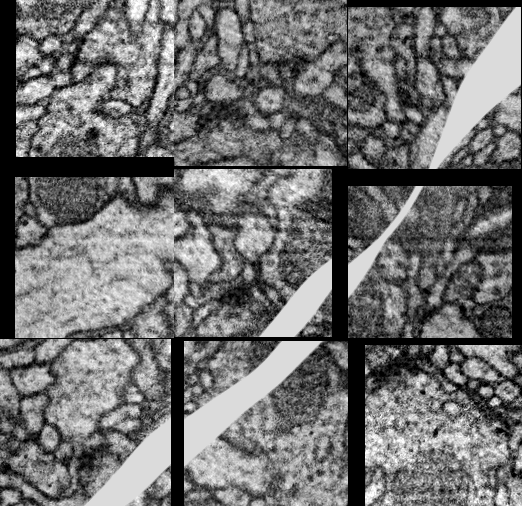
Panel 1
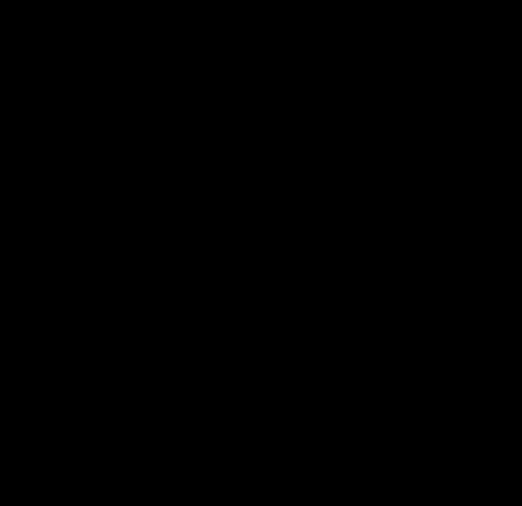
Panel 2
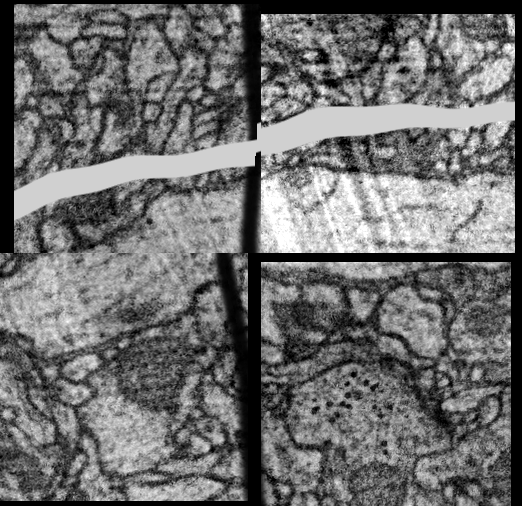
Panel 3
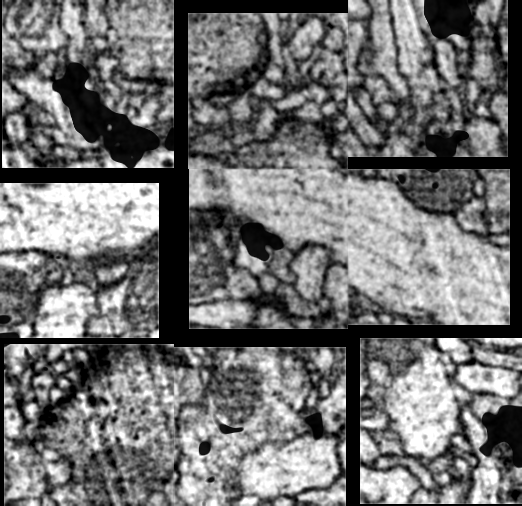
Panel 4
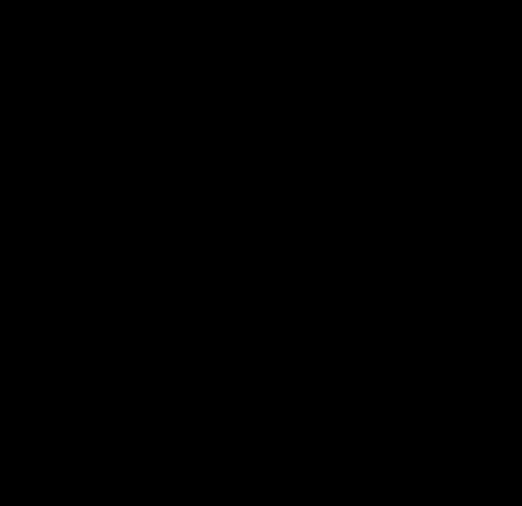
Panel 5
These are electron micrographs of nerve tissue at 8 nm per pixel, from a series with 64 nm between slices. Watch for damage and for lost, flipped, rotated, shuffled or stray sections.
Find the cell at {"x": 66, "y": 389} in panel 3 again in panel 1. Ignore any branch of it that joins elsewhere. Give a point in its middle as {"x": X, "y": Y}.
{"x": 34, "y": 380}

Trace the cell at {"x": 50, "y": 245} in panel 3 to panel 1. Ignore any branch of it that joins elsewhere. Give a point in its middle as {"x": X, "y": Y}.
{"x": 29, "y": 231}

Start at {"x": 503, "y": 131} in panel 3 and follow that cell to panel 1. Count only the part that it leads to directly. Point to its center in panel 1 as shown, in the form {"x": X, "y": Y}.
{"x": 508, "y": 148}

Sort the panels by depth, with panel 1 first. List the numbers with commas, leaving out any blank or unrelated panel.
1, 4, 3

